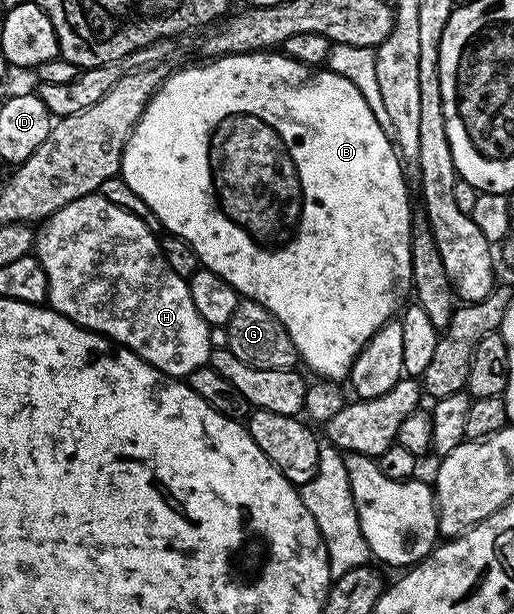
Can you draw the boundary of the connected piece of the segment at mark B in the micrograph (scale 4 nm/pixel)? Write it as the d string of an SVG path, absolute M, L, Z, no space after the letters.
M281 51L227 55L204 63L206 65L193 65L190 69L170 72L166 76L127 139L119 175L129 184L131 191L135 191L135 195L139 195L139 199L155 211L165 233L187 239L187 243L195 247L195 255L204 268L215 271L215 275L222 277L242 298L267 307L267 311L283 323L295 343L298 358L310 374L313 372L321 379L344 382L361 348L388 321L402 312L407 301L405 296L410 296L413 287L413 219L409 209L409 193L405 190L405 173L401 170L402 158L390 134L385 133L379 119L375 119L359 87L355 87L351 79L343 79L343 75L332 73L327 67L305 65Z

